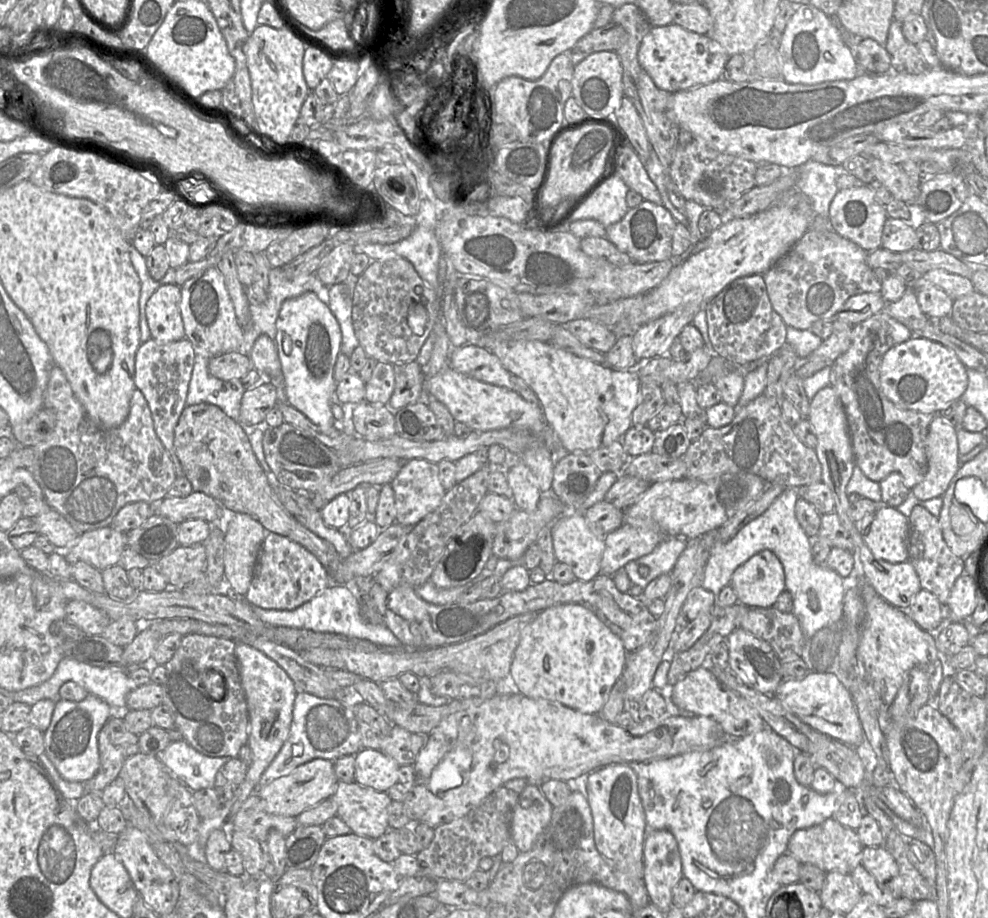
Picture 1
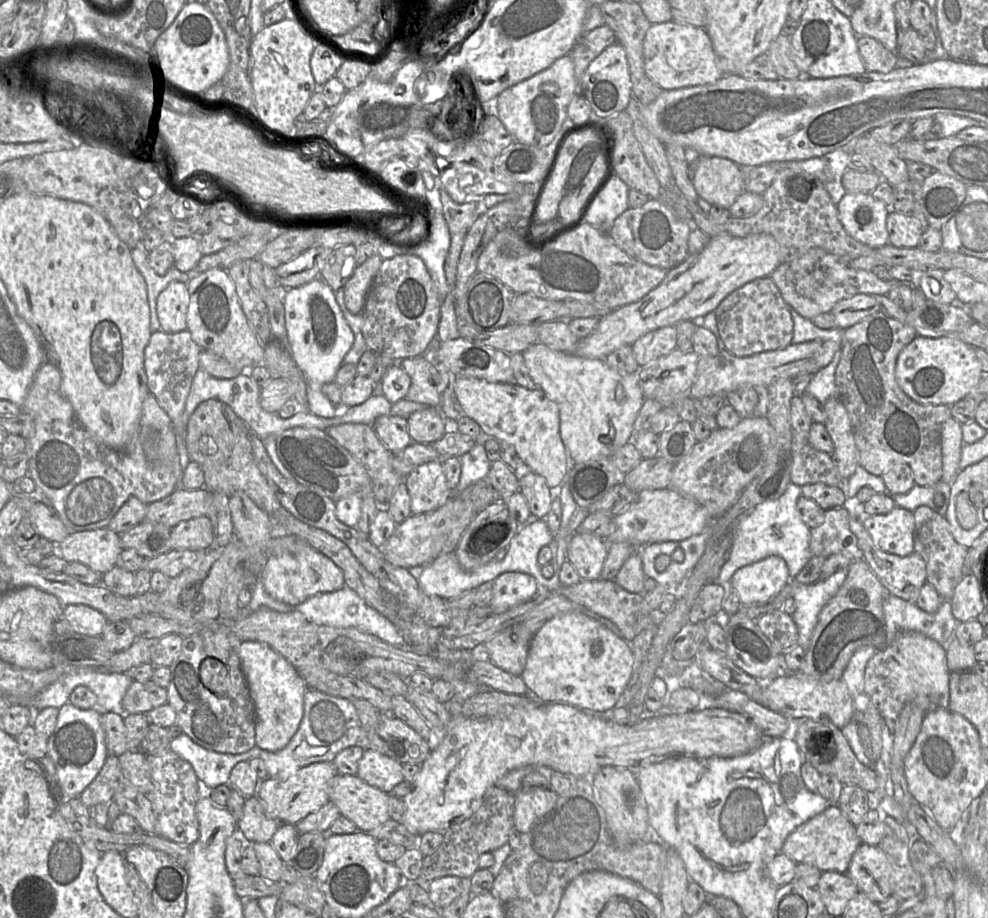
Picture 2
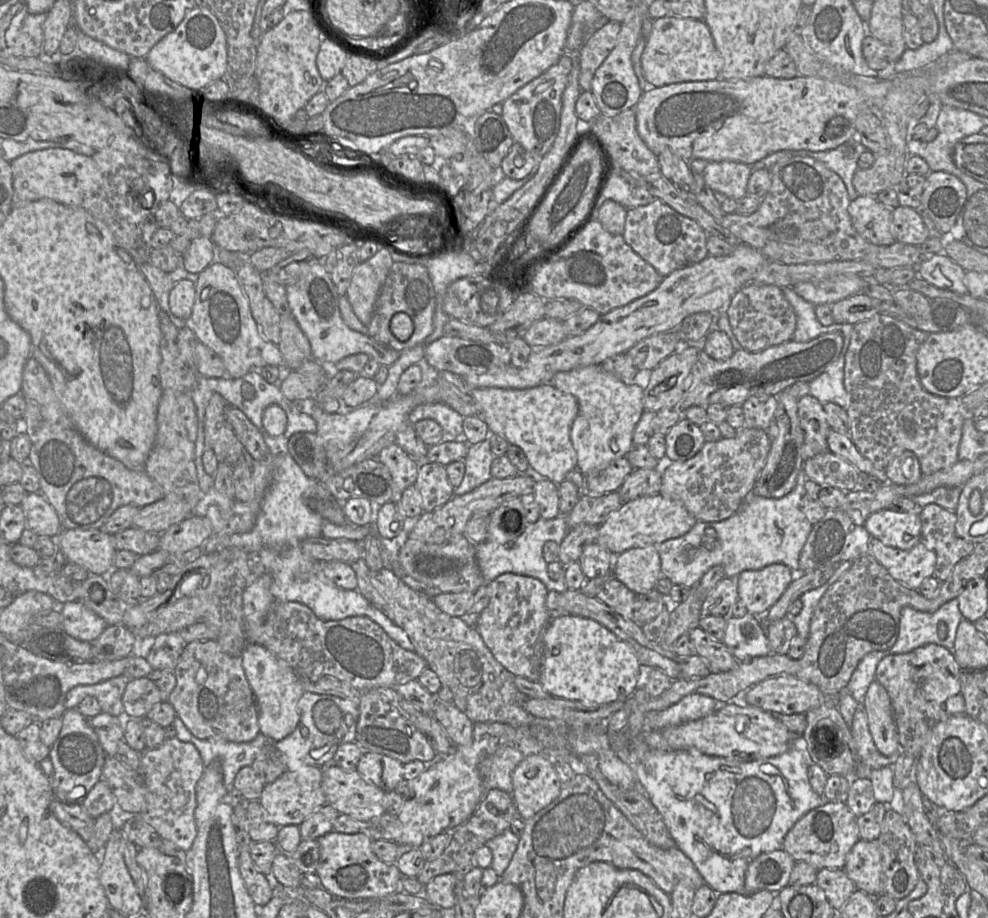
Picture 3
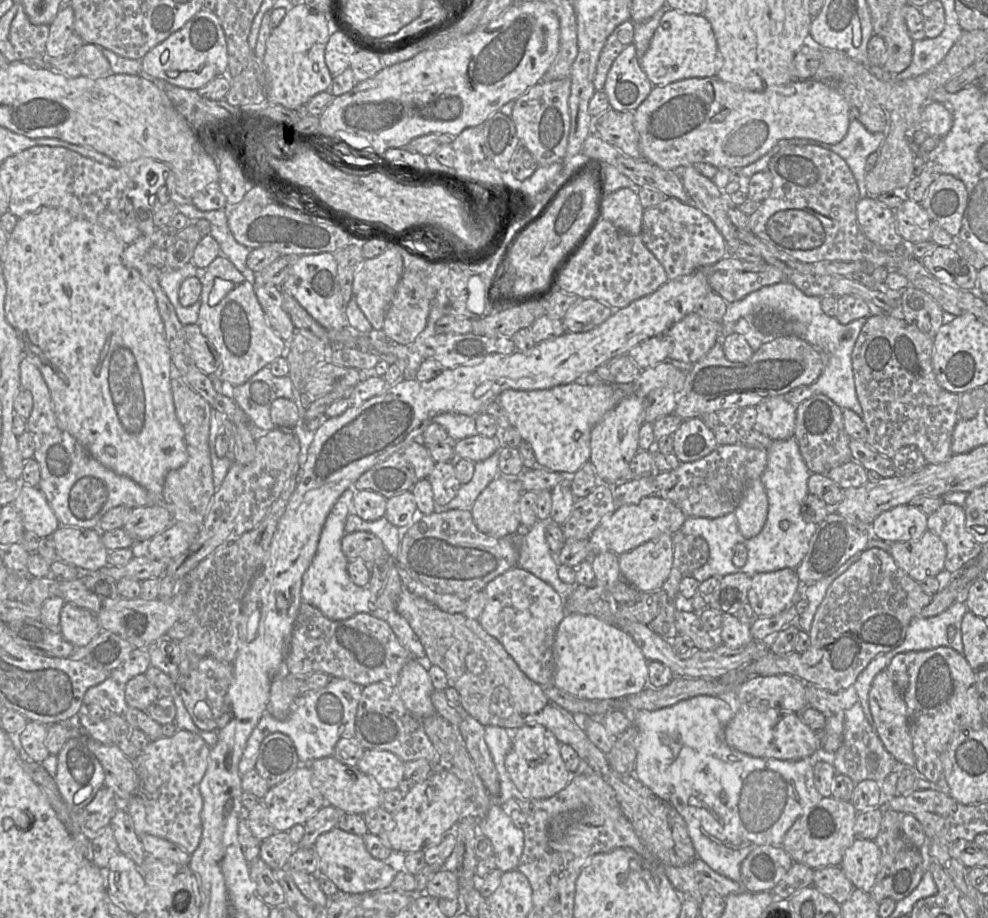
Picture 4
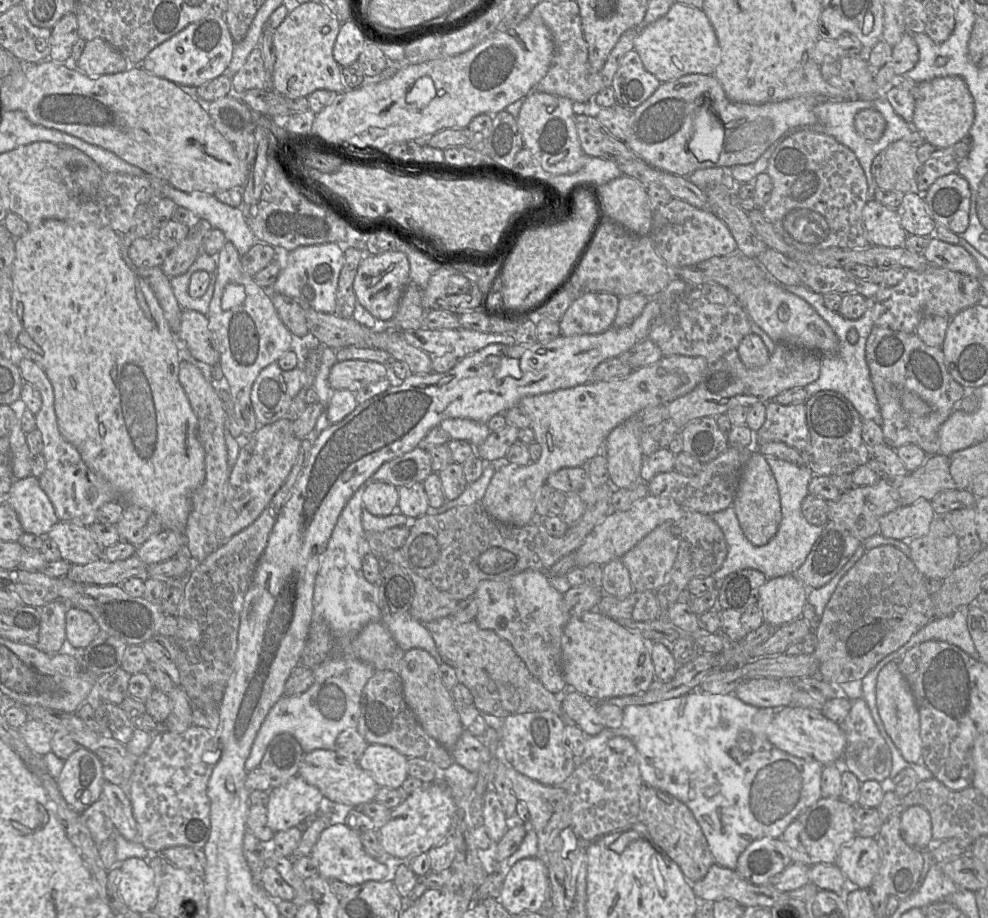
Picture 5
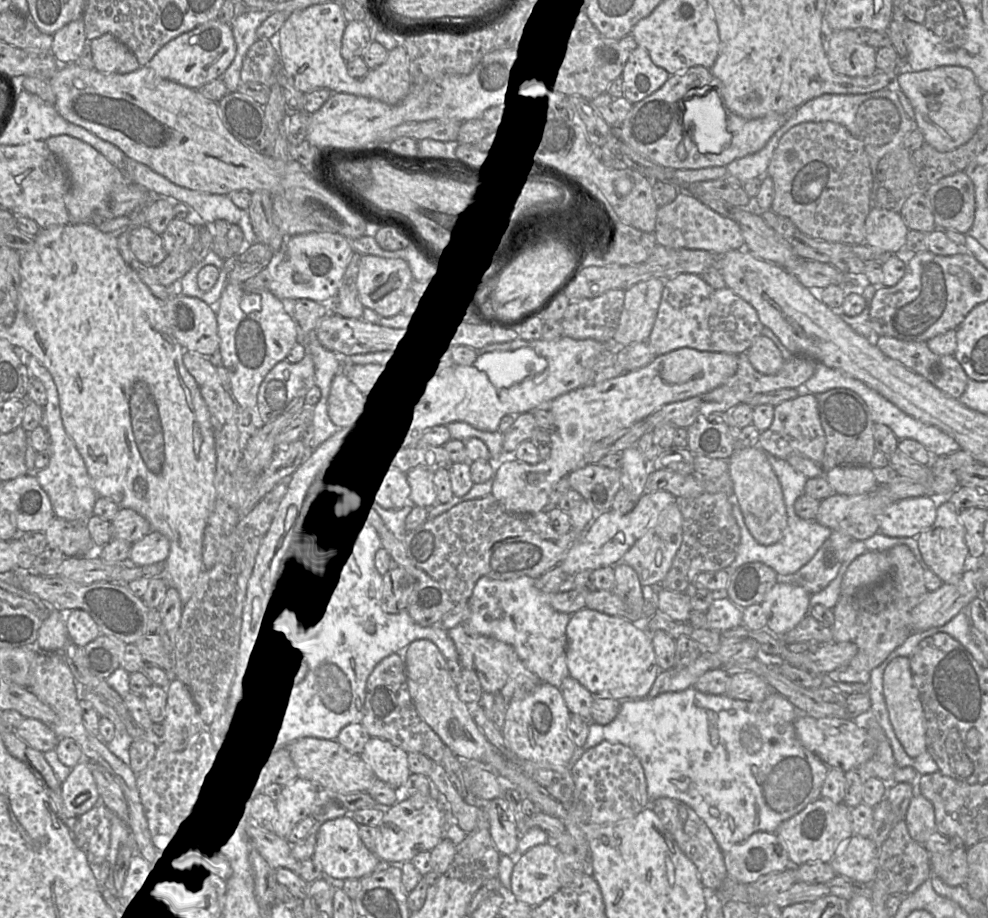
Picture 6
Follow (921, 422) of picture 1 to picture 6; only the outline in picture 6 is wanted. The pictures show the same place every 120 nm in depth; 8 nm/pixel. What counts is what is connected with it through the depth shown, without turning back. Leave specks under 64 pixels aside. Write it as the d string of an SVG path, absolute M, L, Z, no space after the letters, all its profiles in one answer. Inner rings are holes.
M879 336L876 346L889 358L901 362L906 368L923 376L931 384L952 398L959 399L964 393L969 378L961 364L953 355L938 355L933 353L922 341L903 341L894 337Z

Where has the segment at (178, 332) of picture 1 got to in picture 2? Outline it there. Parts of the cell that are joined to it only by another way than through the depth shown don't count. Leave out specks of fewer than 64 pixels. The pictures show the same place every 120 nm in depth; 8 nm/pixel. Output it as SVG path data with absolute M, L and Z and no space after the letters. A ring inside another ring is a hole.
M170 282L159 294L156 301L156 313L161 331L177 333L187 329L186 315L189 306L187 284Z

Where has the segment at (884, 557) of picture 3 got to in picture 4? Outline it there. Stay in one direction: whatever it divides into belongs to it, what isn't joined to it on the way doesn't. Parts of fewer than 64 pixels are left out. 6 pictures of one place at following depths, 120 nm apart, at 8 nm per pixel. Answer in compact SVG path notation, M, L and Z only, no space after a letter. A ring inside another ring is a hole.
M929 530L917 541L892 543L889 553L898 567L919 583L945 570L945 544Z

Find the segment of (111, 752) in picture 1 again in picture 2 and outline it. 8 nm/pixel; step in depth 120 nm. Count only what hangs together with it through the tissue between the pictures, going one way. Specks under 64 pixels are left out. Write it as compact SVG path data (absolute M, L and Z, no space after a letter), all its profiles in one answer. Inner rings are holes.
M108 755L96 778L79 796L86 807L113 801L115 791L122 778L120 762L117 756Z

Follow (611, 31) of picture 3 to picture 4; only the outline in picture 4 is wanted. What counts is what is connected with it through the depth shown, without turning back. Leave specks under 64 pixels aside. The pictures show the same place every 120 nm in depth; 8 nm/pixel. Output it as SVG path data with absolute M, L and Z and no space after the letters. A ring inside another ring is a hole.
M625 21L620 24L608 37L603 47L594 77L596 91L602 91L606 82L608 72L619 54L634 41L635 24Z

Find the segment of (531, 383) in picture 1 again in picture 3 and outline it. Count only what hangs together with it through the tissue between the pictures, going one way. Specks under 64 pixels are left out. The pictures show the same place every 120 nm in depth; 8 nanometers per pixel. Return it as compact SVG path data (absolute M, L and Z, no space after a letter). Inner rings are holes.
M601 365L558 372L550 383L558 390L571 394L577 399L578 414L570 430L571 443L577 453L577 470L586 475L594 469L603 469L614 460L626 456L634 446L633 433L644 412L643 389L639 383L625 384L616 376L606 372Z

